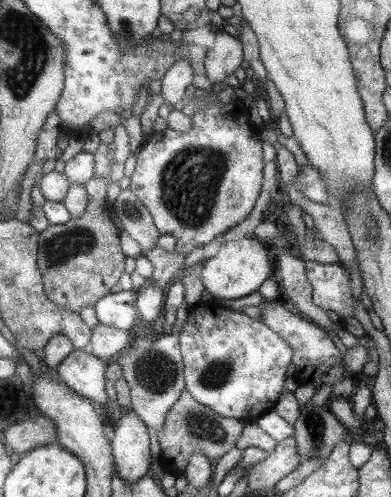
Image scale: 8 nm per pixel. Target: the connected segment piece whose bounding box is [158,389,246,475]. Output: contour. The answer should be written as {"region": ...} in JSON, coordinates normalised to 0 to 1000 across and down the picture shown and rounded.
{"region":[[[471,783],[468,793],[460,793],[455,807],[425,837],[417,865],[404,871],[404,887],[414,901],[412,934],[440,954],[460,956],[473,950],[486,915],[501,909],[517,909],[537,924],[537,930],[558,928],[606,897],[627,851],[598,841],[563,837],[547,825],[501,809]]]}

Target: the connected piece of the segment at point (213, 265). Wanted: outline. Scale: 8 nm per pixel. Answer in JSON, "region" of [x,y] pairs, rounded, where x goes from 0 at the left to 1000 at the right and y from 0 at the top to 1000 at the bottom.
{"region":[[[624,477],[604,485],[573,485],[552,515],[524,527],[512,559],[524,581],[555,604],[568,606],[570,600],[598,604],[655,588],[691,555],[691,547],[696,547],[696,527],[685,499],[650,479]]]}

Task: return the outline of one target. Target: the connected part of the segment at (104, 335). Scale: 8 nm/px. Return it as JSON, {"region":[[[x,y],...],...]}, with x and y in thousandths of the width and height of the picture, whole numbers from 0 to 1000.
{"region":[[[258,650],[238,664],[240,712],[276,724],[335,698],[335,668]]]}

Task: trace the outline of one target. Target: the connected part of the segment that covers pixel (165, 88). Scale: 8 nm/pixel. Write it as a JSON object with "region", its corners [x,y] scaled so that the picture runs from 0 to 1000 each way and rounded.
{"region":[[[481,117],[440,127],[440,135],[430,139],[427,149],[412,161],[412,187],[419,205],[445,213],[453,205],[468,203],[476,197],[471,185],[491,169],[491,157],[496,157],[496,141]]]}

